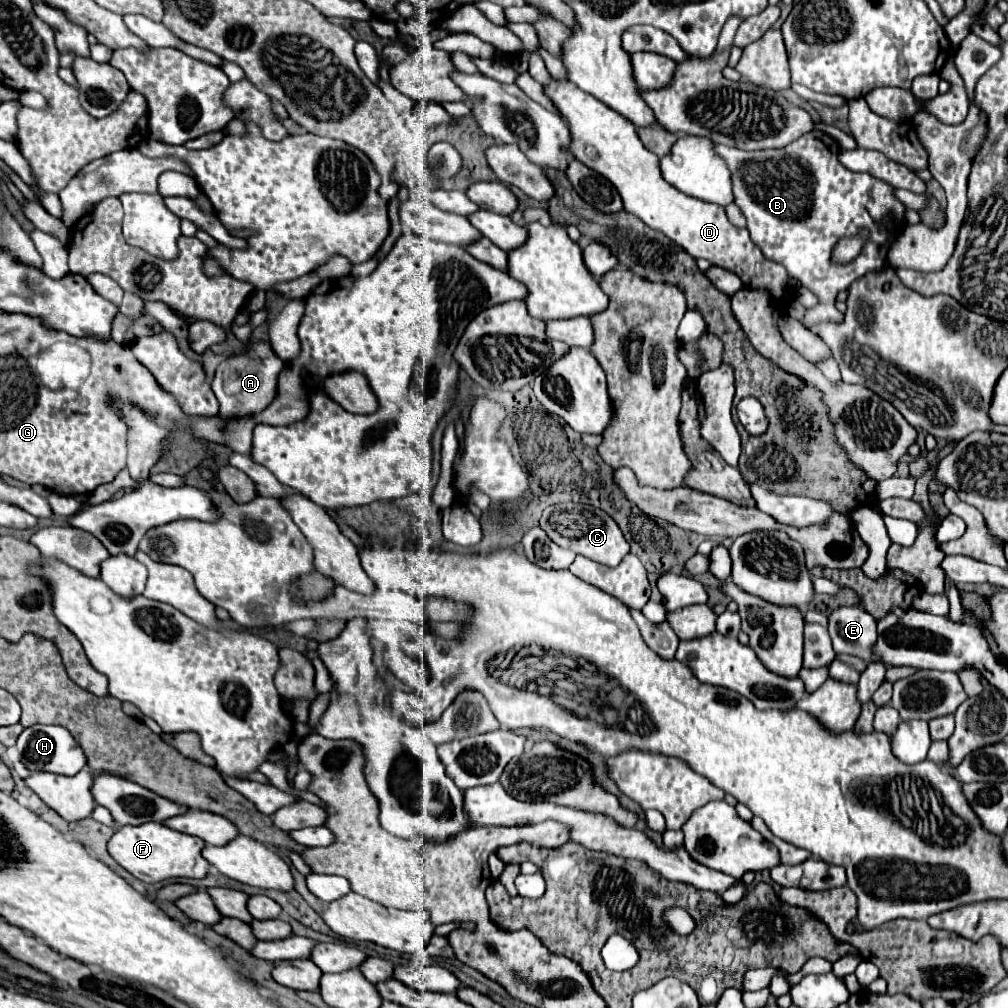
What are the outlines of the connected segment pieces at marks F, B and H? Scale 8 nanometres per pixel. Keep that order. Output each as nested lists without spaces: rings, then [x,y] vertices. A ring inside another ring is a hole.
[[[155,821],[143,825],[125,825],[109,839],[111,857],[143,883],[159,883],[171,877],[205,877],[209,863],[201,855],[203,847],[203,839],[173,831]]]
[[[817,129],[801,135],[797,141],[789,143],[783,149],[749,153],[719,143],[713,143],[713,149],[725,159],[731,171],[735,205],[747,219],[747,229],[753,243],[761,247],[767,259],[783,265],[791,277],[799,279],[801,285],[819,299],[819,305],[805,311],[805,317],[801,321],[803,327],[811,329],[819,323],[841,323],[843,313],[835,307],[837,293],[841,289],[847,289],[855,279],[867,273],[883,271],[885,263],[889,267],[889,261],[885,261],[885,241],[889,251],[895,237],[907,223],[907,207],[901,201],[895,201],[893,209],[889,211],[891,219],[883,227],[869,215],[865,207],[865,195],[873,193],[873,189],[885,189],[887,193],[893,191],[893,187],[869,173],[853,173],[843,167],[839,163],[841,147],[837,145],[837,141]],[[861,227],[867,227],[871,231],[869,257],[857,257],[847,265],[833,265],[829,259],[835,241],[843,235],[855,235]]]
[[[35,723],[33,727],[23,729],[23,733],[17,739],[17,749],[29,771],[39,769],[39,771],[51,771],[59,775],[75,775],[87,765],[83,749],[75,743],[73,735],[65,727],[59,727],[59,725]]]

